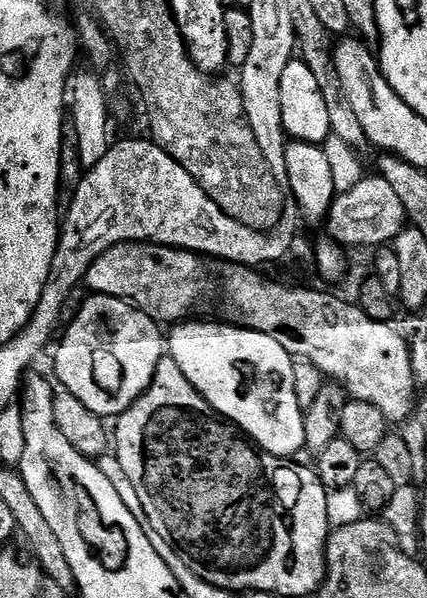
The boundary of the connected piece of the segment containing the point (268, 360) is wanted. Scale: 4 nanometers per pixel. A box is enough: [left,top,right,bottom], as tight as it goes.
[168,319,306,459]

